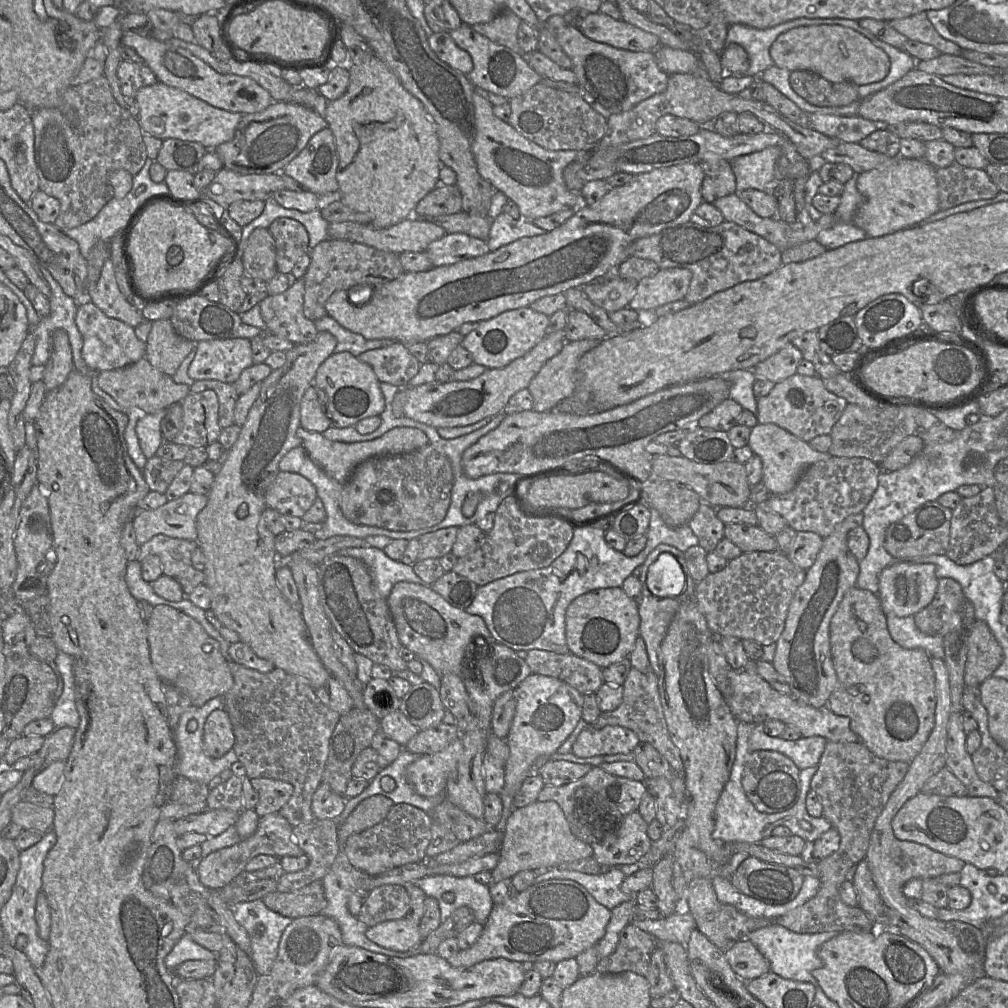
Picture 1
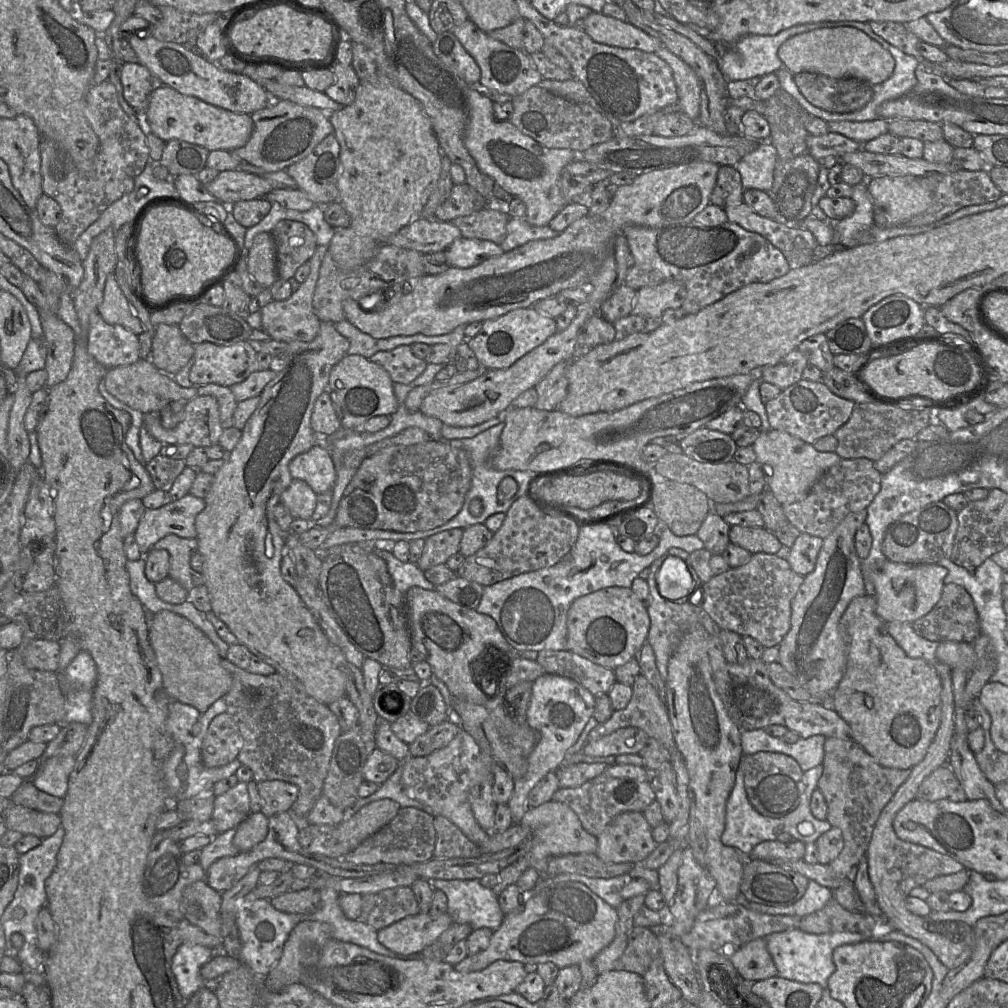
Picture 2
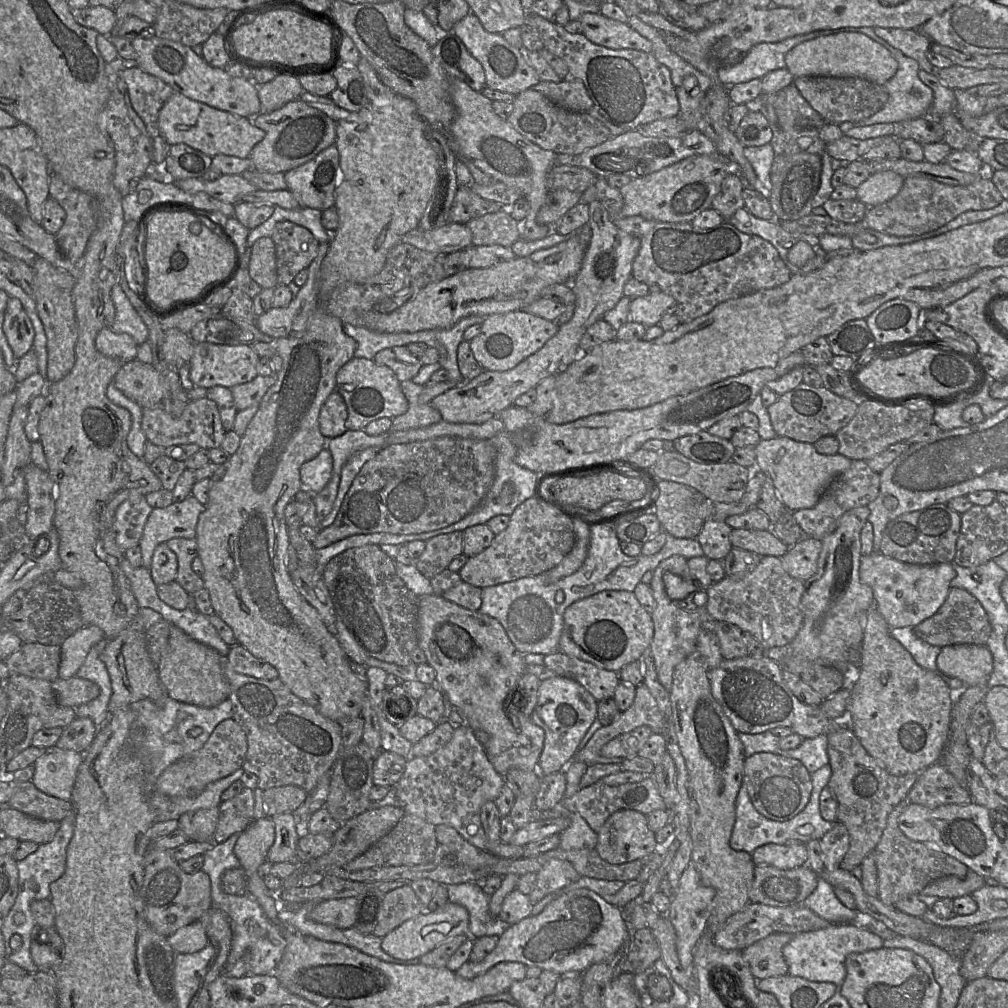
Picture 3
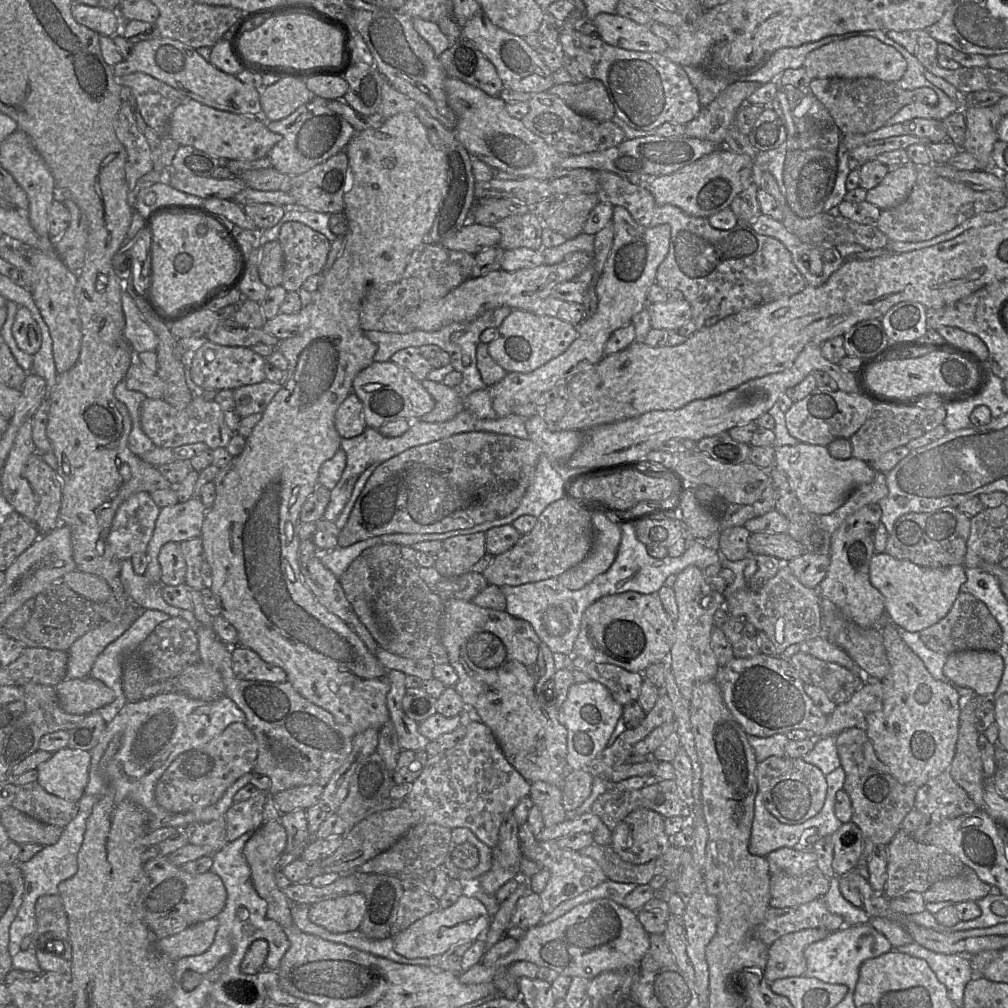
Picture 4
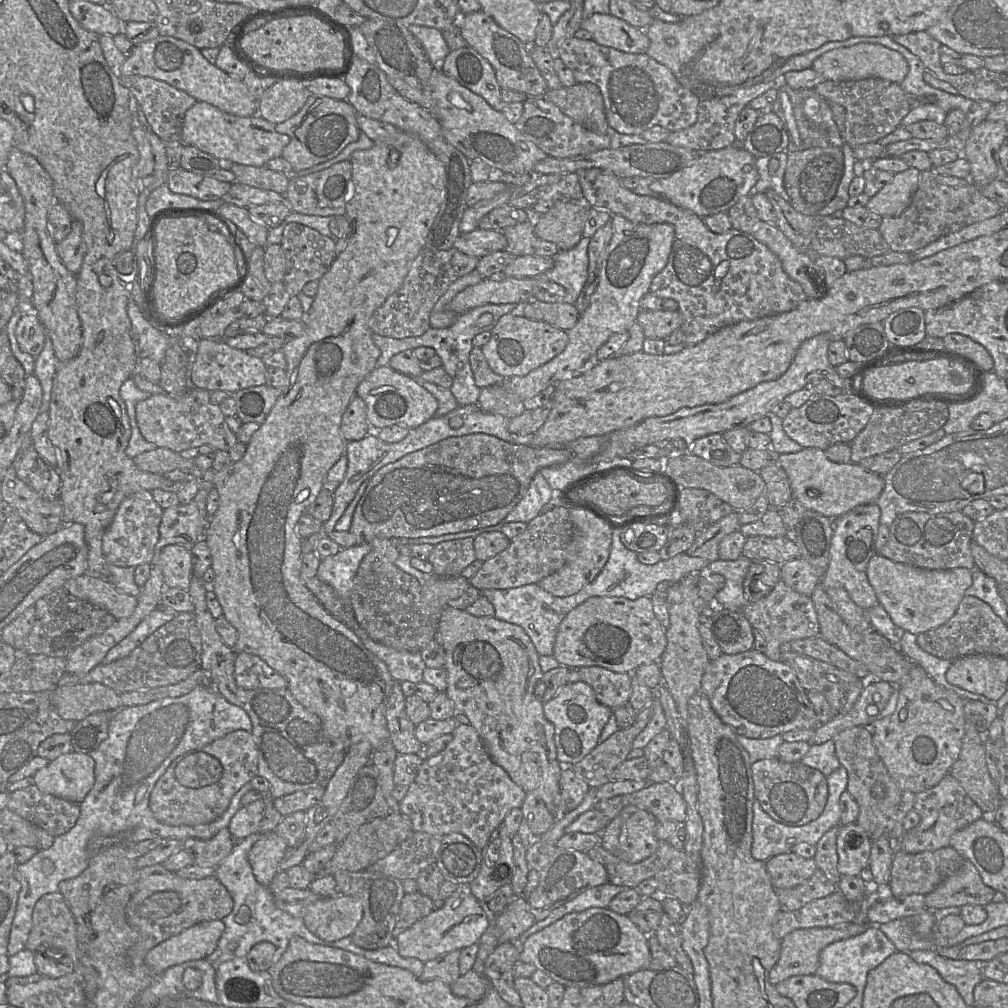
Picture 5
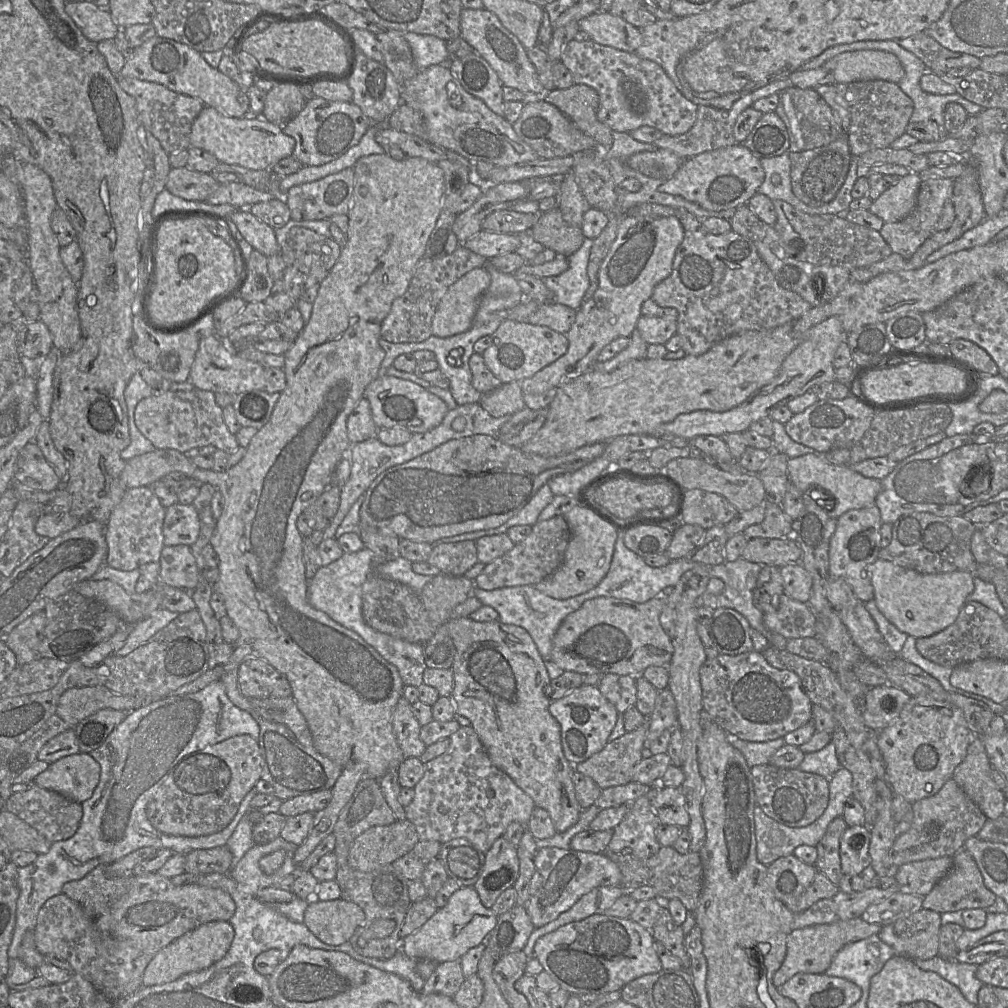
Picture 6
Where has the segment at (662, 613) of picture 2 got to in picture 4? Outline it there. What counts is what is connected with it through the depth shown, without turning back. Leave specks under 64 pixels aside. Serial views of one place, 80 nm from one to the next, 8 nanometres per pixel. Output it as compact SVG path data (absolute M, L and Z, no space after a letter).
M688 566L676 575L673 585L678 615L673 622L673 643L666 655L670 671L682 696L689 700L694 686L702 681L712 680L718 670L718 662L710 645L710 635L713 629L713 615L723 609L724 595L712 591L706 585L702 571L696 566Z

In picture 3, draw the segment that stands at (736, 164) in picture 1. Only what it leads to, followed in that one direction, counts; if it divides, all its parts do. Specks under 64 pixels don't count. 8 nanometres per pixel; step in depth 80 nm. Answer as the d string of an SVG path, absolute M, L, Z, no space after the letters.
M769 143L762 146L744 147L744 155L756 174L756 181L753 185L749 183L746 185L763 194L768 194L772 188L771 167L776 156L772 145Z

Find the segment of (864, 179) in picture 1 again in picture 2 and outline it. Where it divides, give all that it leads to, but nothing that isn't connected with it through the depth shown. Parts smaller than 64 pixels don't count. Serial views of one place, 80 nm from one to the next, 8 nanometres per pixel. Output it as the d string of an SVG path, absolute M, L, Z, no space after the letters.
M875 177L867 189L873 200L874 223L879 228L902 226L932 202L932 193L921 184L921 177Z

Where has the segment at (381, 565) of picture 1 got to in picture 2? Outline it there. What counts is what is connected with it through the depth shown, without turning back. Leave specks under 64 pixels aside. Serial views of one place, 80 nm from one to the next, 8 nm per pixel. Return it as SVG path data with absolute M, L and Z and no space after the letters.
M376 549L373 551L386 562L394 586L399 592L405 594L411 587L420 587L426 590L435 589L435 586L425 578L417 564L401 562L388 551Z

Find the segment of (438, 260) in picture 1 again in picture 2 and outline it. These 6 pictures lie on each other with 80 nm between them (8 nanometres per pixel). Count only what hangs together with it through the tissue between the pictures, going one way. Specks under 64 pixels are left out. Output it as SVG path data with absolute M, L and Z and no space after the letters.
M465 237L456 239L444 250L447 264L458 268L470 268L503 253L500 245L494 242Z

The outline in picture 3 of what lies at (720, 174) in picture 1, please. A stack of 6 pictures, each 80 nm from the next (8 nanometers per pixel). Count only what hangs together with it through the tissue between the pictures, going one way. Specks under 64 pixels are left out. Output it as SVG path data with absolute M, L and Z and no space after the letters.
M736 171L724 177L711 207L719 211L725 220L729 220L738 209L745 207L742 191L747 186L746 183Z

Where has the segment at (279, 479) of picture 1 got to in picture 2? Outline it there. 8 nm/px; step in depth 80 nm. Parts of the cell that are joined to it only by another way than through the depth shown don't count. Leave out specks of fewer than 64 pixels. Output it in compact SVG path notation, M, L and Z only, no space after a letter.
M293 479L281 494L279 503L289 510L294 519L310 521L316 506L316 497L306 482Z

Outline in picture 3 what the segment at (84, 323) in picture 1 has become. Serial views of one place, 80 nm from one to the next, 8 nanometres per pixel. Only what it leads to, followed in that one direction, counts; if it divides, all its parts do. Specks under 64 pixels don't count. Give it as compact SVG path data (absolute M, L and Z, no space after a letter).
M104 327L98 332L95 347L103 355L122 363L136 359L138 351L138 345L129 334L115 332L111 327Z

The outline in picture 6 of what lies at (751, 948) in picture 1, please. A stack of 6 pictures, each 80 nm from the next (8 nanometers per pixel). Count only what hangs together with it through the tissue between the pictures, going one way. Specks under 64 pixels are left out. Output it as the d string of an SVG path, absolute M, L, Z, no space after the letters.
M859 917L793 930L787 939L787 953L785 959L773 976L775 987L779 988L797 973L825 973L837 952L845 945L879 934L881 929L881 925L871 924L863 917Z

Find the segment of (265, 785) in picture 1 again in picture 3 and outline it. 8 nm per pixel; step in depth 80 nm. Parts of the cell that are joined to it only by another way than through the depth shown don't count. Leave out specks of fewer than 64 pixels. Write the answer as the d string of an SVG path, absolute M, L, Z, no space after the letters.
M295 785L269 788L263 791L267 816L272 818L283 813L294 813L307 799L304 789Z

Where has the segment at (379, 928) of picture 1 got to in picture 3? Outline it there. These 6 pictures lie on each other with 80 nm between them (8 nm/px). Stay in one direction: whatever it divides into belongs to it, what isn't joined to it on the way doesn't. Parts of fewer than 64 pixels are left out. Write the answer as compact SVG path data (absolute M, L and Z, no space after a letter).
M448 901L443 908L434 912L426 910L388 933L382 938L382 948L394 958L411 960L462 934L469 935L469 913L465 907Z

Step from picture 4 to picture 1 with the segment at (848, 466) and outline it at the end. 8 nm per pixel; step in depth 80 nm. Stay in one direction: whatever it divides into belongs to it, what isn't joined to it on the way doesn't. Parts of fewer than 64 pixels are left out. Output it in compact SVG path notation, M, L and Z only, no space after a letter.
M772 423L761 424L751 428L748 446L762 460L763 479L770 494L785 494L797 484L804 471L812 464L829 459L828 452L819 452L810 444L787 430Z

